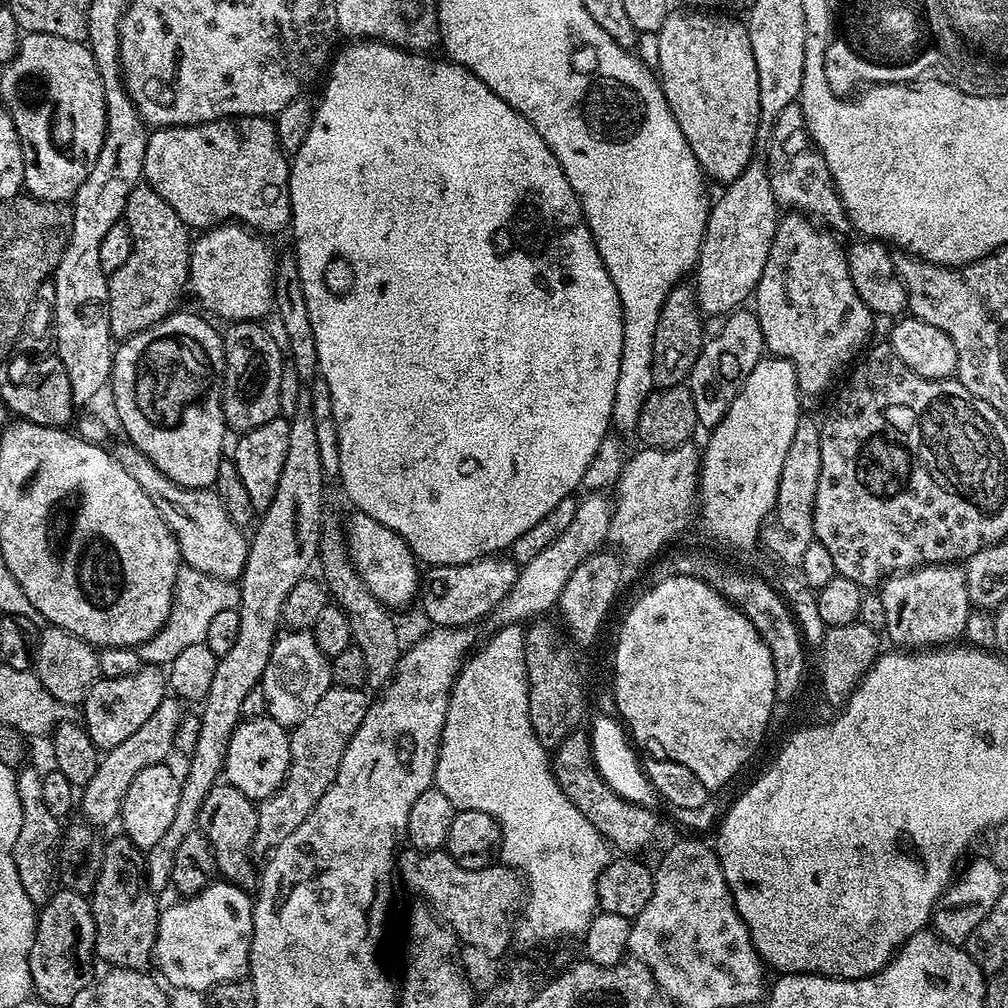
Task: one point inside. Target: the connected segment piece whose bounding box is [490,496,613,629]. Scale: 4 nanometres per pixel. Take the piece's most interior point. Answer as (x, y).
(539, 583)

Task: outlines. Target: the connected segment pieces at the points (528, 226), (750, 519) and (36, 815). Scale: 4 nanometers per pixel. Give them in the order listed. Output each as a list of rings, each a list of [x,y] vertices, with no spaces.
[[[352,42],[349,48],[344,48],[331,61],[330,71],[327,73],[328,85],[320,96],[320,104],[315,105],[312,114],[310,134],[306,134],[306,142],[294,153],[290,160],[288,174],[288,197],[292,203],[292,218],[290,233],[296,239],[294,248],[297,270],[300,271],[300,284],[304,291],[306,306],[309,308],[310,323],[313,326],[314,342],[317,343],[317,362],[319,375],[330,386],[330,398],[334,410],[334,422],[338,430],[338,444],[342,467],[338,477],[346,487],[352,488],[352,500],[355,507],[367,516],[373,516],[387,528],[393,528],[412,547],[412,553],[425,565],[438,564],[469,564],[471,560],[481,560],[483,556],[503,553],[511,549],[512,543],[530,526],[542,522],[562,502],[562,498],[573,495],[576,487],[584,480],[592,459],[600,452],[604,444],[604,435],[612,428],[612,411],[614,410],[614,386],[618,386],[618,370],[622,358],[624,345],[624,311],[620,305],[620,295],[602,262],[584,219],[584,211],[580,200],[574,194],[558,158],[542,142],[542,134],[522,118],[509,104],[498,98],[486,82],[479,80],[469,68],[462,64],[444,60],[431,60],[428,54],[417,54],[405,51],[390,44],[381,42]]]
[[[763,358],[750,371],[749,377],[740,385],[740,392],[734,398],[729,409],[719,425],[711,429],[708,445],[702,448],[702,459],[700,462],[700,487],[698,489],[698,520],[700,516],[700,528],[712,540],[717,540],[724,548],[737,548],[740,552],[748,552],[762,536],[762,529],[766,521],[775,513],[776,499],[778,498],[778,482],[782,478],[782,462],[786,462],[786,450],[790,450],[790,442],[794,438],[794,430],[798,426],[802,415],[802,400],[800,387],[796,385],[796,368],[789,360],[779,358]]]
[[[29,766],[23,767],[16,777],[16,793],[22,806],[22,826],[13,848],[13,871],[16,871],[26,895],[34,906],[41,908],[56,891],[59,875],[60,842],[64,833],[62,822],[46,807],[42,793],[42,774]]]

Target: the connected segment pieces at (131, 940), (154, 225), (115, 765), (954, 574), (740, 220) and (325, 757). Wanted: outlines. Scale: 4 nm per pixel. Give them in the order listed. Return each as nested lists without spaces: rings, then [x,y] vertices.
[[[123,834],[104,844],[102,866],[90,903],[96,927],[96,956],[104,959],[105,965],[144,970],[153,963],[162,908],[156,905],[157,897],[144,879],[144,858],[145,853]]]
[[[146,182],[137,184],[124,207],[123,223],[128,225],[132,235],[132,253],[126,258],[126,266],[118,266],[118,270],[108,276],[108,311],[106,319],[110,322],[113,337],[127,338],[142,330],[152,328],[158,322],[177,311],[180,295],[188,288],[188,263],[192,257],[193,241],[188,240],[190,229],[178,218],[174,206],[162,198]]]
[[[164,699],[158,710],[154,710],[154,714],[150,714],[150,718],[146,718],[146,722],[142,722],[142,726],[138,726],[138,730],[134,730],[134,734],[130,734],[126,742],[122,742],[122,746],[109,748],[99,757],[94,778],[90,778],[90,782],[83,785],[78,796],[79,811],[84,811],[83,819],[89,825],[115,825],[120,815],[120,807],[126,798],[126,790],[130,790],[130,782],[134,782],[134,778],[138,778],[138,774],[142,774],[146,766],[165,763],[169,759],[167,756],[173,755],[176,731],[182,719],[180,707],[182,704],[179,699]]]
[[[936,564],[901,572],[879,585],[878,595],[886,610],[883,631],[900,647],[897,649],[935,650],[963,637],[970,611],[963,567]]]
[[[753,158],[738,178],[725,187],[720,197],[715,197],[708,210],[708,221],[704,227],[704,241],[700,243],[700,257],[696,259],[694,269],[694,291],[696,307],[705,317],[727,317],[729,313],[739,309],[744,299],[755,293],[758,282],[762,278],[762,270],[766,270],[766,258],[770,258],[770,246],[774,242],[774,234],[778,223],[778,205],[774,198],[774,190],[770,190],[768,165],[763,159]]]
[[[358,688],[328,689],[327,694],[302,718],[300,724],[291,729],[288,741],[290,742],[290,758],[292,765],[288,767],[286,778],[282,786],[273,796],[259,801],[256,813],[258,814],[258,830],[256,831],[257,853],[271,853],[282,841],[289,836],[318,806],[322,794],[330,790],[334,778],[340,769],[342,754],[346,754],[346,746],[356,737],[358,726],[362,718],[366,718],[370,696],[367,691]]]

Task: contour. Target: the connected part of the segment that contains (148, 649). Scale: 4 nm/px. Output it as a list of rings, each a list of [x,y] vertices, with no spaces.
[[[182,564],[176,571],[171,612],[167,622],[160,628],[158,635],[137,645],[141,663],[148,666],[166,666],[172,663],[187,647],[204,643],[207,627],[215,615],[223,610],[237,609],[239,604],[240,589],[235,583],[202,574],[201,571]]]

